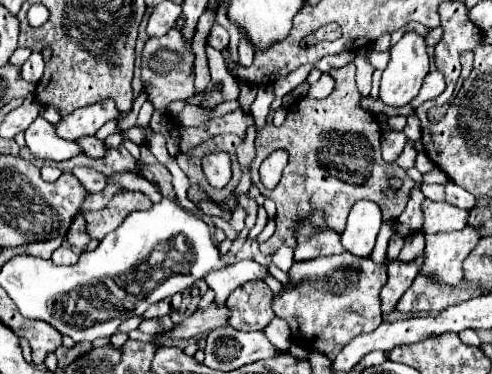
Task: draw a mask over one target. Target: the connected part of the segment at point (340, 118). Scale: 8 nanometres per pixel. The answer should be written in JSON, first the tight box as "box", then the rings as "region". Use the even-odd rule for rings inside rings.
{"box":[250,63,414,255],"region":[[[348,63],[340,69],[328,73],[336,79],[334,91],[324,99],[296,99],[286,115],[286,121],[280,127],[264,125],[256,135],[256,157],[250,163],[250,179],[254,185],[254,177],[258,175],[260,163],[276,149],[288,151],[290,159],[282,181],[272,191],[260,191],[266,199],[272,199],[278,207],[276,211],[276,233],[272,239],[260,245],[264,255],[272,255],[278,247],[288,245],[296,247],[296,229],[298,221],[308,217],[314,209],[324,213],[324,229],[340,231],[346,227],[346,217],[352,205],[360,199],[368,199],[380,205],[384,221],[398,219],[404,211],[414,181],[408,173],[396,163],[386,163],[380,155],[380,123],[374,113],[368,113],[360,107],[356,86],[356,67]],[[348,79],[348,81],[344,81]],[[400,175],[404,185],[398,191],[388,187],[388,177]]]}

